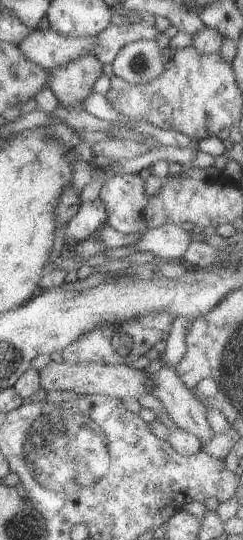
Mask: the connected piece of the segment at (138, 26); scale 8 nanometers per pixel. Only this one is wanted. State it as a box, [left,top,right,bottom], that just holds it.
[93,21,159,65]

